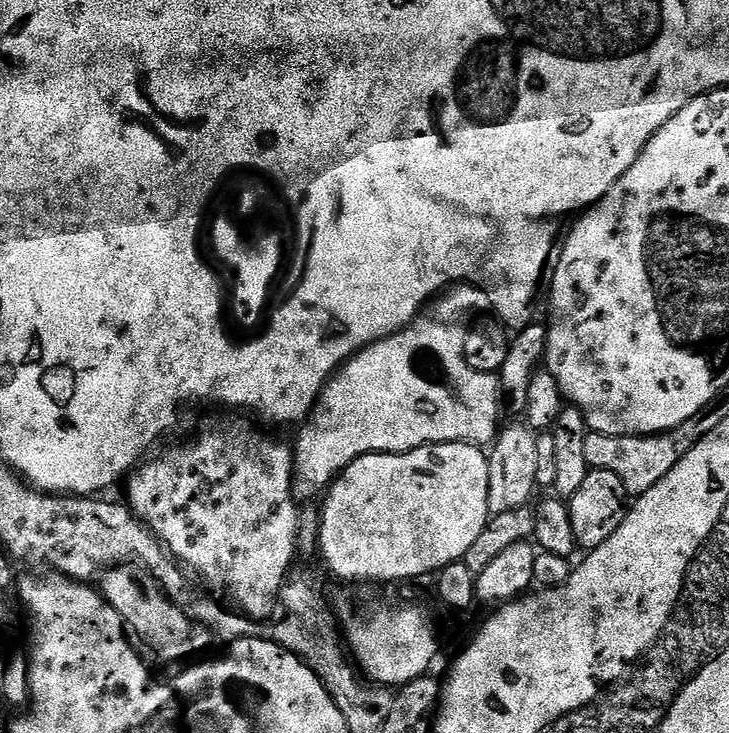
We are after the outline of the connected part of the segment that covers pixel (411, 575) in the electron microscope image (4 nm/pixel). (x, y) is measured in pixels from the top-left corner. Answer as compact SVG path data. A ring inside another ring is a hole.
M462 442L445 444L423 444L409 452L371 452L358 458L350 467L345 468L327 489L324 500L324 513L320 516L320 552L328 563L328 568L340 580L416 580L419 576L431 577L439 574L446 566L456 560L463 560L466 550L482 534L488 525L488 456L483 447Z

